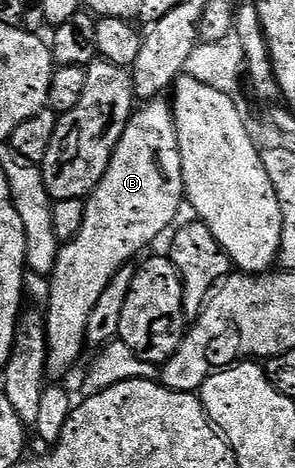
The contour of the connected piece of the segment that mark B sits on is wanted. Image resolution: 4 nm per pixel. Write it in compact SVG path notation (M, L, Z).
M148 100L144 106L135 111L112 153L110 164L97 184L95 190L88 195L84 207L82 228L78 228L78 236L74 240L63 243L60 255L50 275L52 283L48 286L48 314L43 315L46 332L46 368L47 377L52 380L64 380L76 366L76 361L84 354L84 346L88 342L86 324L90 324L90 312L94 312L94 304L106 292L106 284L122 267L129 265L135 254L143 255L148 245L171 224L180 210L180 202L185 201L184 177L182 176L182 156L178 148L176 121L172 115L172 107L164 100Z

